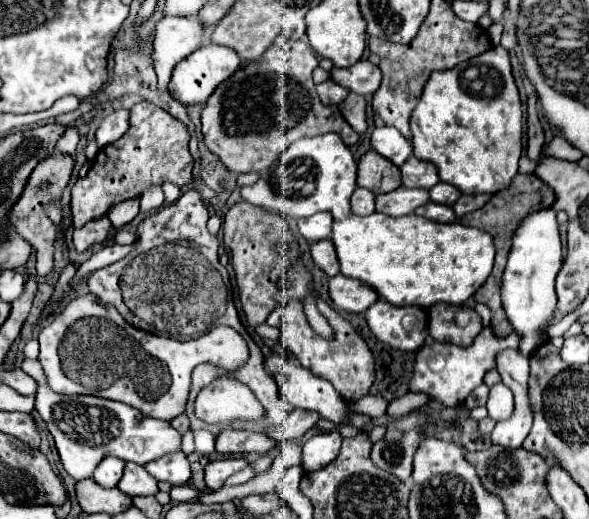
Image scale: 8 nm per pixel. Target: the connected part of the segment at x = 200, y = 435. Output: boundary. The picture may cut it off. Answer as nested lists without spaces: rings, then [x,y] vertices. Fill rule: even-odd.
[[[193,430],[193,438],[195,438],[195,452],[199,454],[215,452],[215,434],[211,434],[209,430]]]

